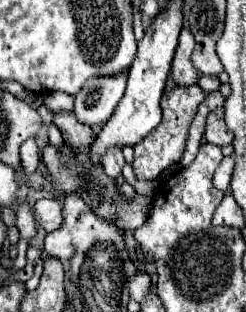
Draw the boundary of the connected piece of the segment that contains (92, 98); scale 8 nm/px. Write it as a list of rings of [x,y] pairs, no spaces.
[[[127,75],[89,79],[75,95],[75,117],[93,129],[101,129],[125,93],[125,81]]]

